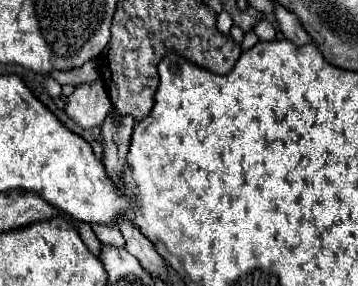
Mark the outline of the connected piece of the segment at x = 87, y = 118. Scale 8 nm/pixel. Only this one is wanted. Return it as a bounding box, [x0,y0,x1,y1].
[66,80,112,128]

